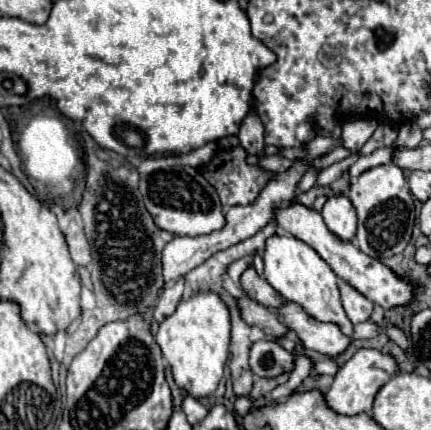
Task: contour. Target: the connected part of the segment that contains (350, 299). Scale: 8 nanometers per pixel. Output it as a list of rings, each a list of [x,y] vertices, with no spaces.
[[[345,282],[339,286],[339,290],[341,290],[343,308],[345,308],[345,312],[353,324],[359,324],[359,322],[365,322],[371,318],[373,306],[375,306],[373,302],[369,302],[363,294],[359,294],[353,286],[349,286]]]

